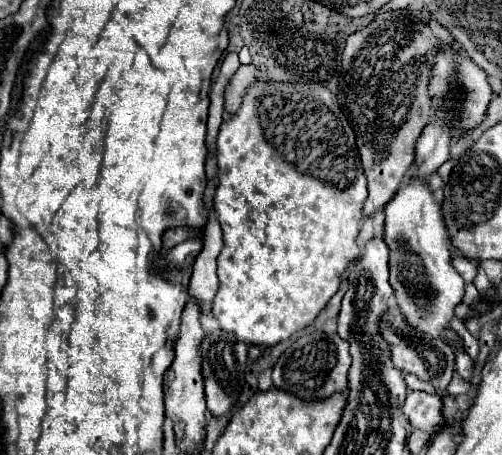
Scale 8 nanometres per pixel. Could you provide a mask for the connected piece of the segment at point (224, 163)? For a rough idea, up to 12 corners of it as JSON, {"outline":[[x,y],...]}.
{"outline":[[323,83],[221,123],[213,317],[271,347],[359,247],[367,183]]}

